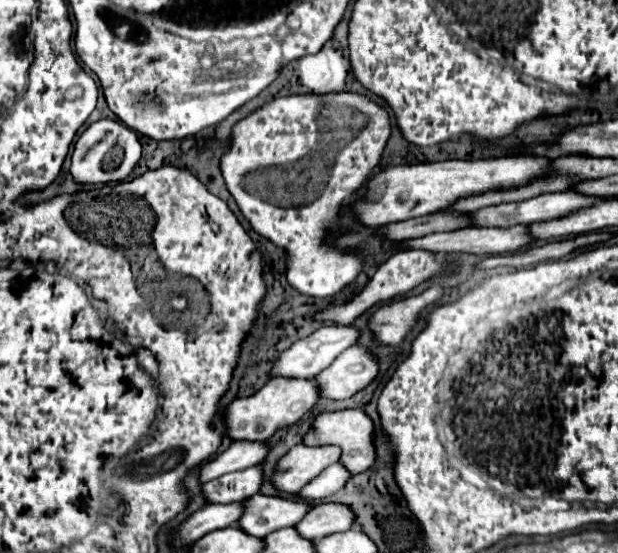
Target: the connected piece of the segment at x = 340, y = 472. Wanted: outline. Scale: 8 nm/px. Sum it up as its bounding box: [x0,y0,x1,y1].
[298,463,352,501]

